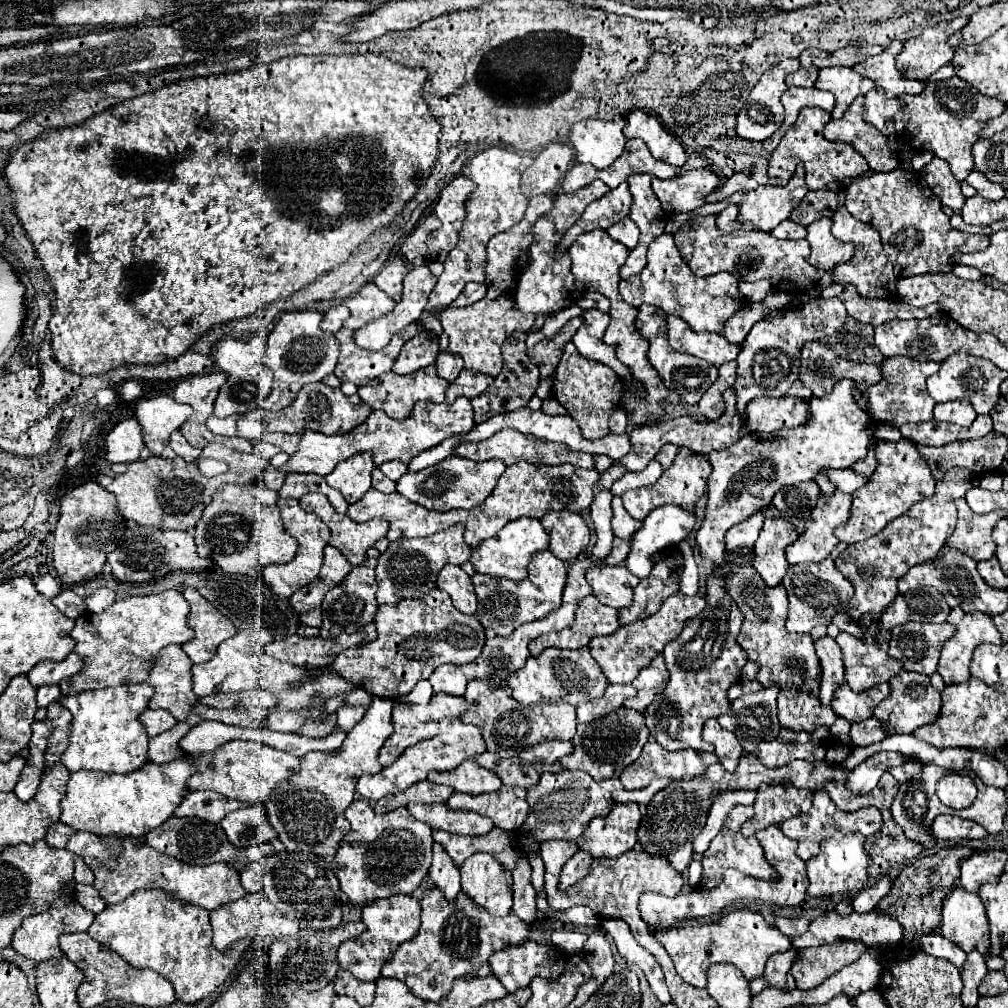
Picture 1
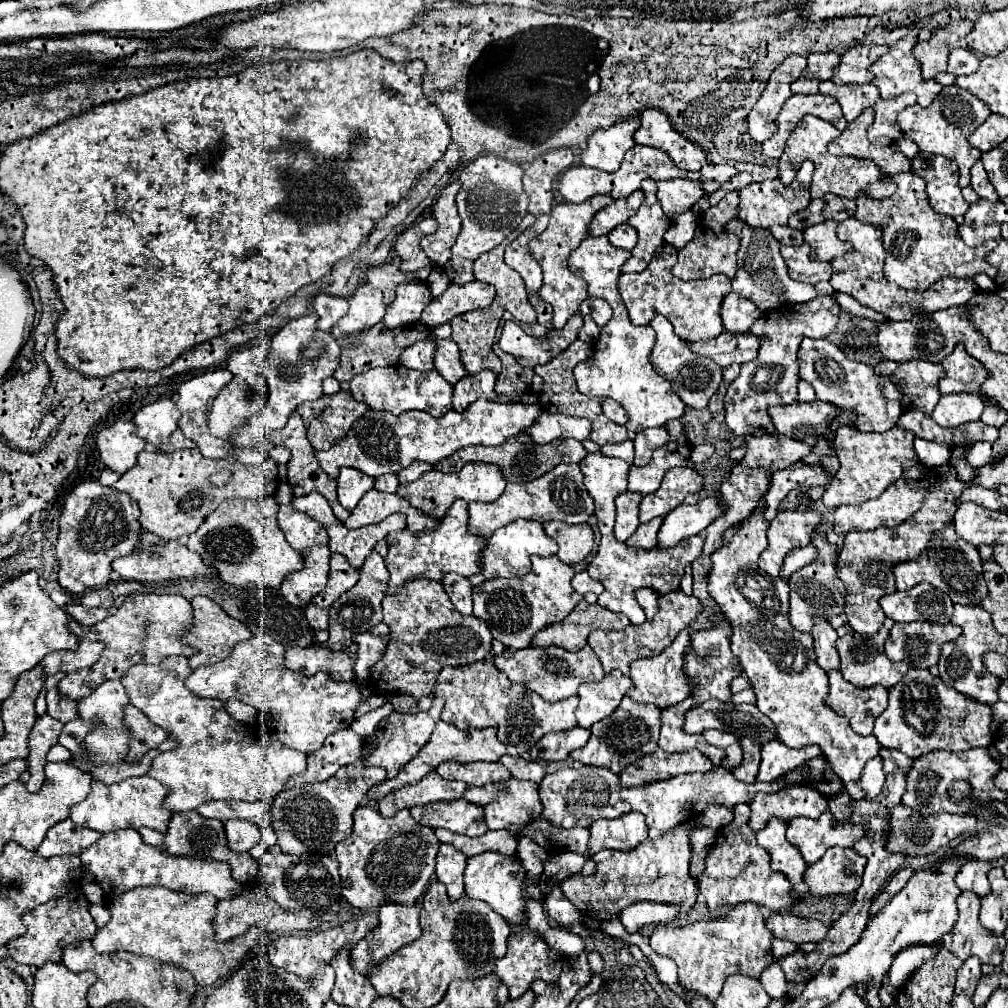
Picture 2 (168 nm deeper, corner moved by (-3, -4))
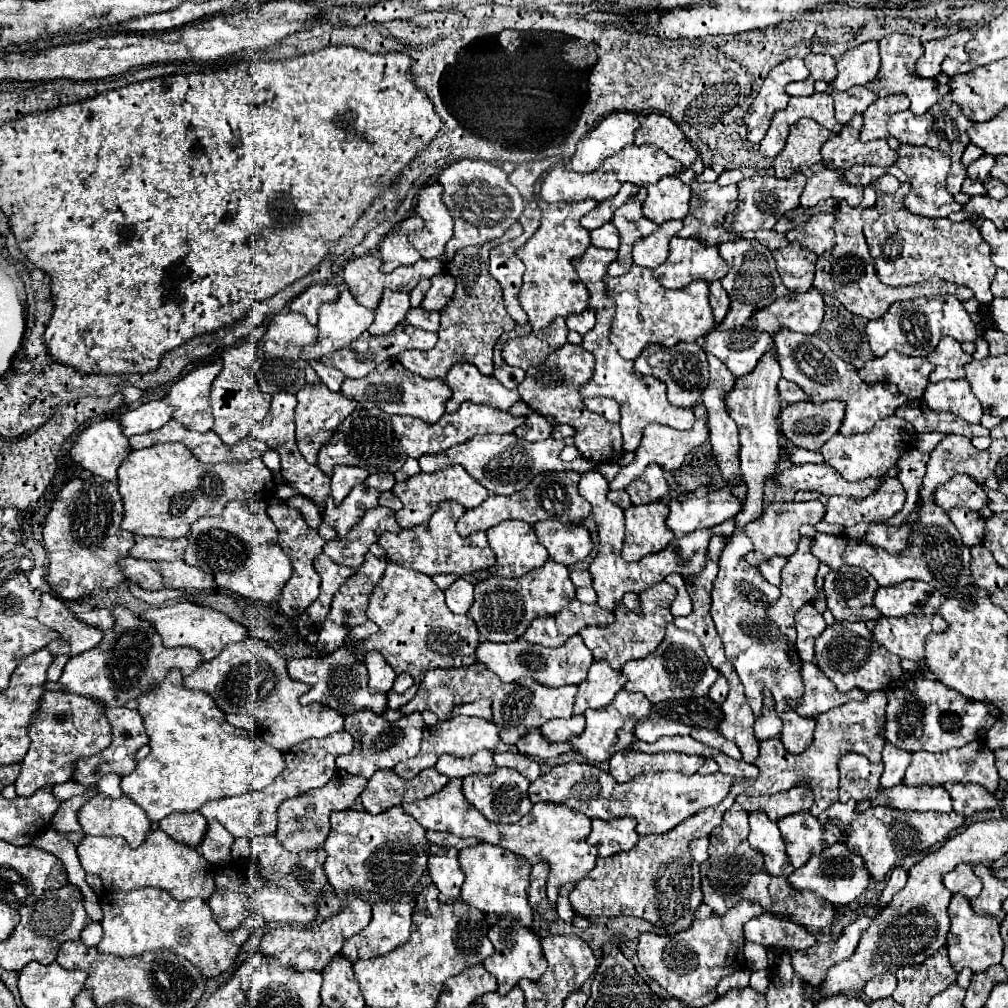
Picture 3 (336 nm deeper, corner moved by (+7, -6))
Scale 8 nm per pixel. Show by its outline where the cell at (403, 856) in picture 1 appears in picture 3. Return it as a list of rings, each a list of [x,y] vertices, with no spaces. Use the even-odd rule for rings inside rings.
[[[394,806],[376,816],[356,810],[332,812],[330,826],[332,830],[324,842],[324,850],[328,852],[324,870],[328,882],[342,898],[352,890],[366,890],[388,900],[394,894],[410,892],[426,870],[430,844],[424,828],[410,818],[402,806]]]

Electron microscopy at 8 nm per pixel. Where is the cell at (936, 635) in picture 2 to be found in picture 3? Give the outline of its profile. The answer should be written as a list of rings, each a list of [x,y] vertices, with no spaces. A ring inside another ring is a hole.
[[[908,614],[900,618],[886,618],[882,616],[876,620],[874,626],[874,638],[878,644],[882,644],[888,652],[910,658],[914,662],[920,662],[924,658],[924,646],[928,632],[944,632],[946,622],[938,614],[926,616],[926,614]]]

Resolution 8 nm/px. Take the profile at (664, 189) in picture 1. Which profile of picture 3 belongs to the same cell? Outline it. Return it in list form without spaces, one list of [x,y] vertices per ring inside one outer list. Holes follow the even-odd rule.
[[[666,176],[648,186],[648,198],[642,202],[642,214],[656,224],[672,218],[682,220],[688,214],[688,202],[690,186],[682,184],[680,178]]]

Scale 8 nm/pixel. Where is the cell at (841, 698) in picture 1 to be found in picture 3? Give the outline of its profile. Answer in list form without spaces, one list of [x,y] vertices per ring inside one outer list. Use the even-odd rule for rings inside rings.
[[[804,662],[800,674],[804,680],[804,694],[800,700],[790,702],[790,706],[800,716],[818,716],[836,706],[842,706],[844,702],[866,698],[866,694],[858,688],[852,688],[850,692],[836,690],[834,684],[824,676],[824,672],[812,662]]]

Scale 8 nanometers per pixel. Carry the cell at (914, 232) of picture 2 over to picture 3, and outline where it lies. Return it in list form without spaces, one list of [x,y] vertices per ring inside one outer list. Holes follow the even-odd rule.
[[[906,182],[894,194],[886,196],[878,194],[876,206],[880,210],[880,218],[864,226],[864,238],[874,258],[878,278],[888,286],[904,286],[926,282],[932,276],[940,276],[944,280],[972,288],[980,304],[990,304],[994,298],[990,292],[990,284],[994,280],[996,266],[990,260],[990,246],[982,242],[978,226],[970,220],[964,222],[952,222],[950,218],[930,220],[910,214],[902,202],[908,190],[910,184]]]

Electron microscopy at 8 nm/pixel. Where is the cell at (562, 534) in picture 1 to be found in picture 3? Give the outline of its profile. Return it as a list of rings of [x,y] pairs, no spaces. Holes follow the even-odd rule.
[[[554,520],[536,522],[536,536],[548,550],[550,558],[572,566],[592,552],[592,540],[584,526],[566,526]]]

